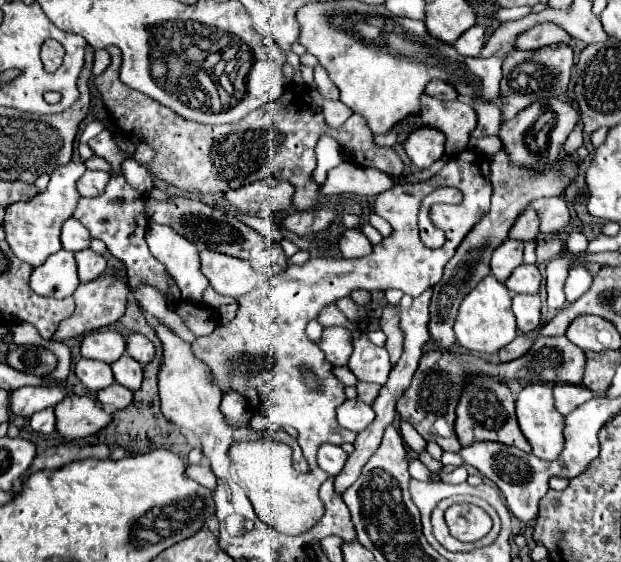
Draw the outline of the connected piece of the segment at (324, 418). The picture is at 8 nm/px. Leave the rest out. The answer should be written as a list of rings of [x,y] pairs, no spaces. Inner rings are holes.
[[[467,150],[457,154],[455,158],[451,158],[445,168],[435,174],[431,180],[427,182],[417,182],[417,184],[395,184],[391,190],[385,190],[377,196],[375,200],[375,214],[379,214],[381,218],[385,218],[393,232],[391,236],[387,236],[381,244],[373,246],[373,252],[365,258],[357,258],[357,260],[347,260],[347,258],[309,258],[305,262],[305,266],[289,266],[285,272],[279,272],[277,276],[271,276],[265,284],[263,296],[261,296],[261,286],[251,290],[249,294],[241,296],[239,302],[239,312],[237,318],[229,324],[221,324],[213,330],[213,334],[197,338],[191,346],[193,352],[205,362],[209,364],[209,368],[213,370],[213,376],[219,384],[219,388],[225,392],[229,388],[237,390],[239,394],[243,394],[251,408],[255,408],[257,412],[265,414],[273,424],[277,426],[293,426],[299,432],[299,446],[303,448],[303,456],[309,462],[309,476],[313,476],[313,480],[317,480],[317,484],[323,484],[325,478],[329,478],[325,472],[321,472],[321,468],[315,462],[315,452],[323,442],[331,442],[331,444],[343,444],[343,442],[353,442],[357,434],[341,428],[337,424],[335,418],[335,408],[341,406],[345,402],[345,394],[343,394],[343,384],[331,374],[331,364],[327,364],[323,352],[309,342],[305,329],[307,322],[313,320],[319,310],[325,304],[337,302],[343,296],[349,296],[353,290],[357,288],[365,288],[365,290],[387,290],[387,288],[399,288],[405,294],[417,298],[421,296],[427,288],[435,286],[441,276],[443,276],[443,268],[445,264],[453,258],[457,246],[463,242],[463,238],[467,236],[467,232],[489,212],[489,196],[491,196],[491,182],[489,182],[489,170],[485,170],[487,160],[467,160]],[[439,186],[455,186],[463,192],[463,202],[459,206],[447,206],[447,240],[439,250],[427,248],[421,238],[419,238],[419,230],[417,230],[417,208],[419,202],[435,188]],[[303,366],[309,368],[311,374],[317,376],[319,380],[319,388],[311,388],[305,384],[303,378]]]

